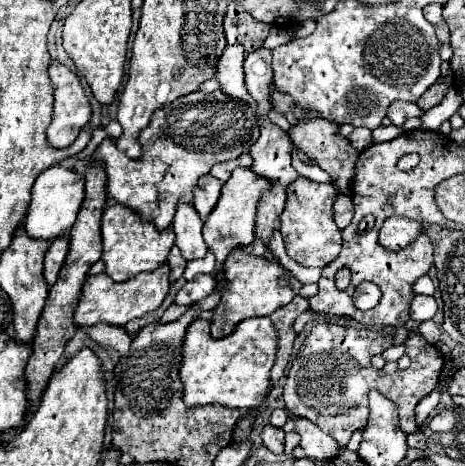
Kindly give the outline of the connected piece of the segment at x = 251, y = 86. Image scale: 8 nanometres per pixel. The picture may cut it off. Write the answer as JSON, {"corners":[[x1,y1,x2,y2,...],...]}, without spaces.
{"corners":[[258,48,246,56,244,64,246,72,246,86,248,92,258,102,258,110,262,114,268,114,272,110,270,90,272,90,272,52,266,48]]}

